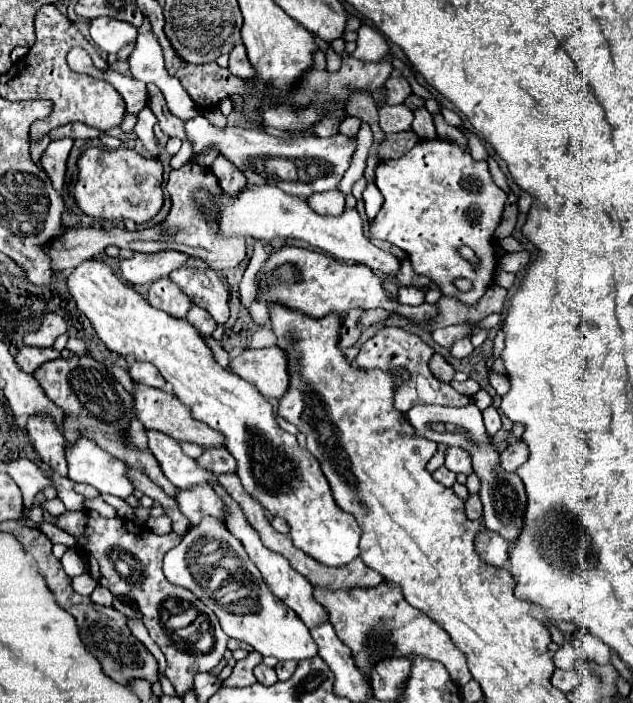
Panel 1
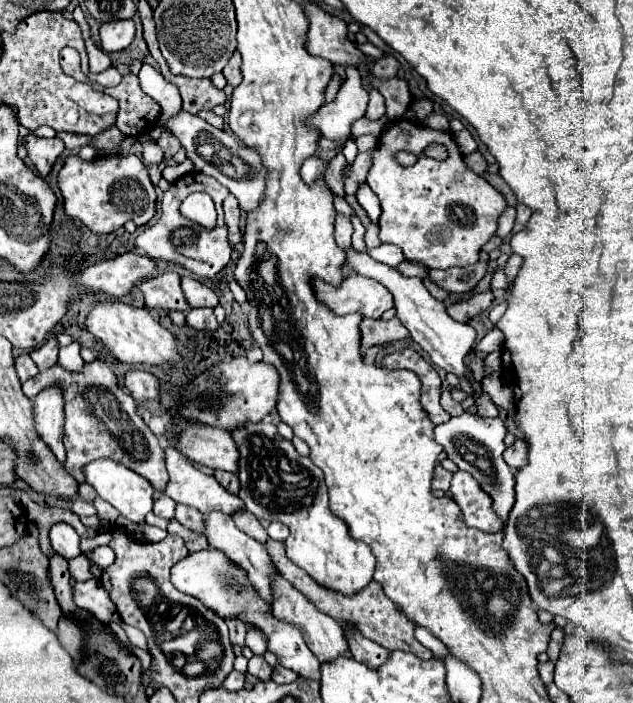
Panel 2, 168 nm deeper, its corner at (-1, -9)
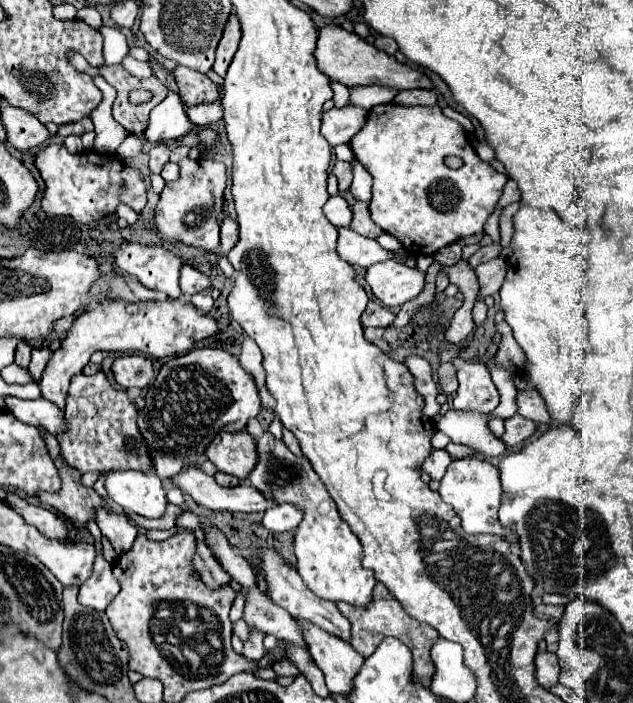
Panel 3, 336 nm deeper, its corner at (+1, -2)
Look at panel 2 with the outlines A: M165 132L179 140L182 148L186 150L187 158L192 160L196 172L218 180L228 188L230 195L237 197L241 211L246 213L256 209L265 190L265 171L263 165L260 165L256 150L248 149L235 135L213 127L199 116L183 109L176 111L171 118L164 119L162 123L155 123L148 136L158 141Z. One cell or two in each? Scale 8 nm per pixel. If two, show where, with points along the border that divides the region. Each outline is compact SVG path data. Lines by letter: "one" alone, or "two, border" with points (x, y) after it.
A: one

